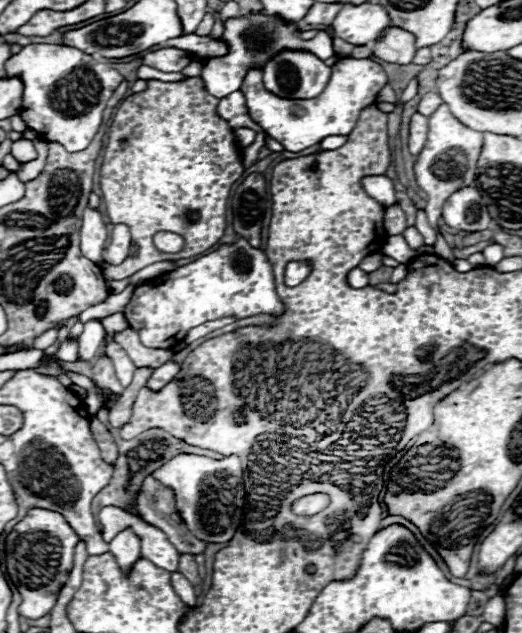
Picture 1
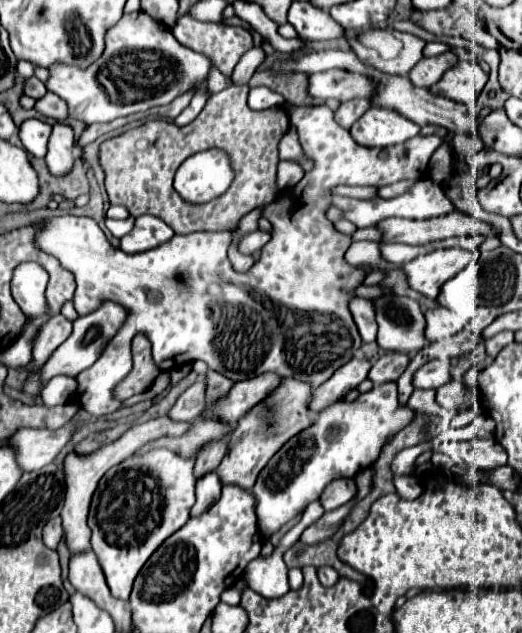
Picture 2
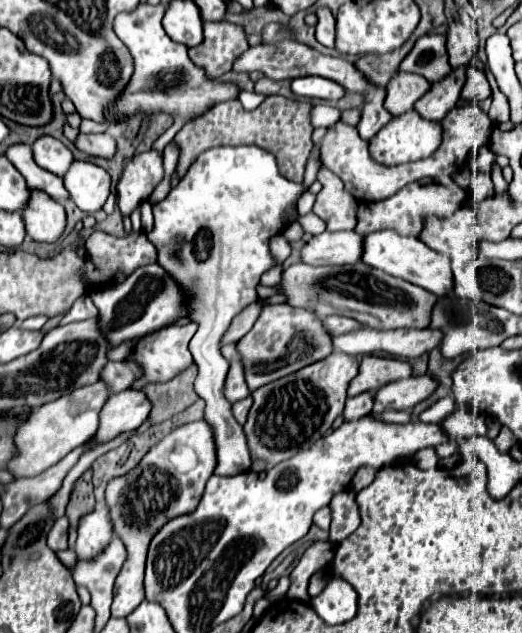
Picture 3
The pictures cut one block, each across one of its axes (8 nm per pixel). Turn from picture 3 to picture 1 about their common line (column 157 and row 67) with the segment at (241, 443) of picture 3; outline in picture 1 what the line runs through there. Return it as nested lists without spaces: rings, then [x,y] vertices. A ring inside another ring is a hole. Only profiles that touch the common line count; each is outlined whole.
[[[250,14],[246,18],[232,18],[226,22],[224,26],[224,34],[222,38],[230,44],[230,54],[224,58],[212,58],[212,60],[204,60],[204,68],[200,78],[206,84],[206,90],[216,96],[216,98],[224,98],[236,90],[240,90],[242,80],[246,76],[246,70],[252,64],[264,66],[274,54],[278,54],[284,48],[292,48],[292,50],[308,50],[312,54],[316,54],[320,60],[328,60],[330,56],[336,56],[334,46],[332,46],[332,36],[328,32],[318,32],[312,40],[300,40],[298,32],[294,30],[294,26],[284,24],[280,18],[276,16],[266,16],[266,14]]]

